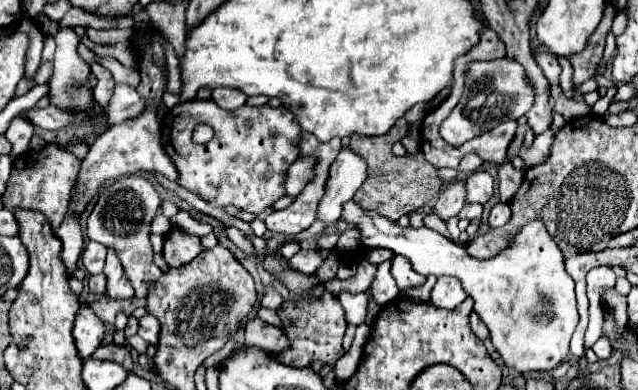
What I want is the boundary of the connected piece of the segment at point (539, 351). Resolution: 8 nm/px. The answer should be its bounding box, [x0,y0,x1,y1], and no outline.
[342,200,578,374]

